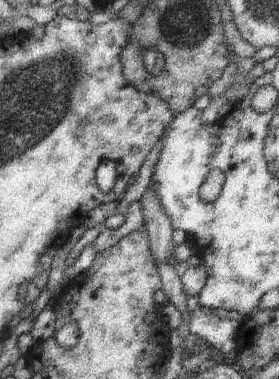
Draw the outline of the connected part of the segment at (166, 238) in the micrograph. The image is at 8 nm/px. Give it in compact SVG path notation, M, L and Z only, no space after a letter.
M148 188L140 200L146 219L146 231L150 238L151 254L155 263L168 263L174 250L178 233L169 216L163 211L157 196Z

